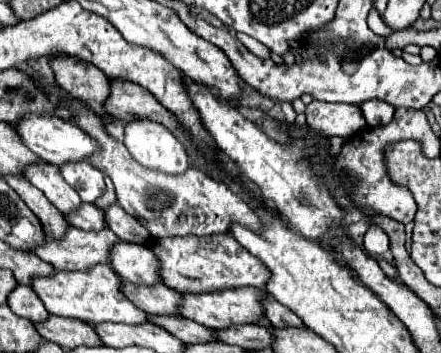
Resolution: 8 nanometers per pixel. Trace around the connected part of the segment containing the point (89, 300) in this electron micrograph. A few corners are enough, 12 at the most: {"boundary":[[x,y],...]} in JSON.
{"boundary":[[108,265],[36,277],[50,315],[146,323]]}

